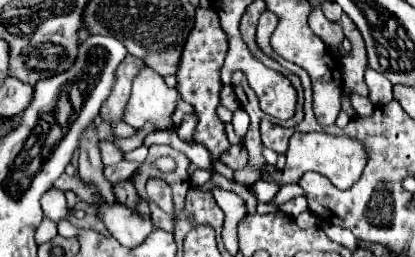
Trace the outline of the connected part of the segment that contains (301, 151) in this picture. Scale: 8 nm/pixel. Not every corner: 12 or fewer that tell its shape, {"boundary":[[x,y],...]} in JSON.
{"boundary":[[296,132],[284,170],[266,164],[260,180],[296,184],[304,172],[347,190],[360,178],[360,142]]}

